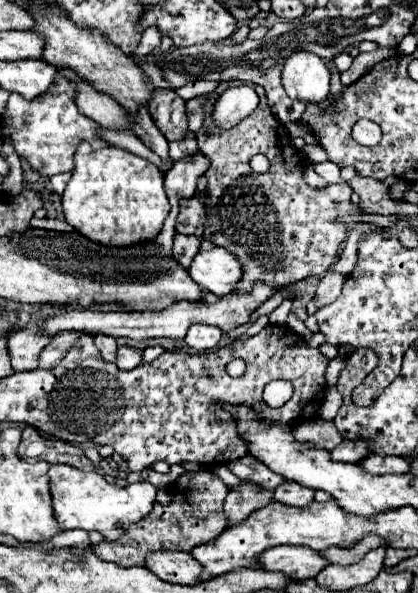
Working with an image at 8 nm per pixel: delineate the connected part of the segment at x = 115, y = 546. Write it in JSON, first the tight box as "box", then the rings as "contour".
{"box":[94,470,228,566],"contour":[[[198,470],[192,474],[188,472],[176,480],[170,492],[172,492],[172,502],[168,506],[156,504],[156,510],[152,510],[148,518],[142,518],[140,522],[136,522],[132,530],[126,530],[120,542],[102,540],[94,552],[106,562],[116,562],[120,566],[144,566],[146,556],[152,552],[158,552],[158,550],[192,552],[192,548],[202,546],[222,534],[222,530],[226,528],[222,502],[228,494],[228,488],[214,472],[208,472],[208,470]]]}

